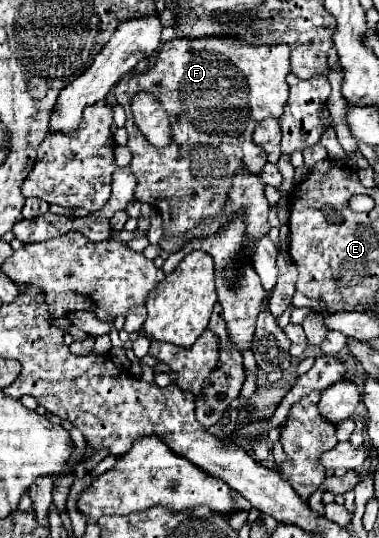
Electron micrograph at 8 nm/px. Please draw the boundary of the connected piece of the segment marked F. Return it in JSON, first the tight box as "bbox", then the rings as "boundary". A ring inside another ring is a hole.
{"bbox":[116,38,290,238],"boundary":[[[174,38],[162,44],[156,64],[146,74],[136,74],[132,78],[122,78],[116,84],[116,100],[126,108],[126,130],[128,130],[128,148],[132,150],[132,174],[136,176],[136,192],[134,198],[138,202],[146,202],[152,210],[162,218],[162,232],[164,236],[180,238],[188,230],[194,230],[198,224],[206,220],[222,220],[224,206],[228,202],[228,192],[232,188],[232,180],[240,168],[254,172],[256,176],[262,174],[266,160],[266,152],[258,148],[252,140],[254,128],[266,118],[282,118],[284,106],[288,100],[288,82],[286,76],[290,74],[290,48],[286,44],[274,46],[258,46],[246,44],[240,40],[230,38]],[[138,90],[150,92],[158,96],[158,102],[166,108],[170,126],[174,130],[174,140],[170,146],[156,148],[148,144],[146,136],[134,122],[130,110],[130,96]]]}

